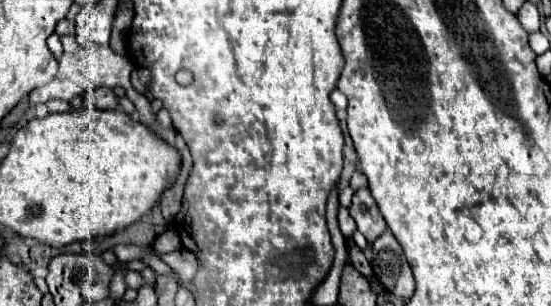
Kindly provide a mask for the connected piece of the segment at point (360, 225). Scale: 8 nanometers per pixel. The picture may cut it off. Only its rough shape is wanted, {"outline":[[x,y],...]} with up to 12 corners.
{"outline":[[367,187],[355,191],[349,213],[373,243],[387,229]]}

